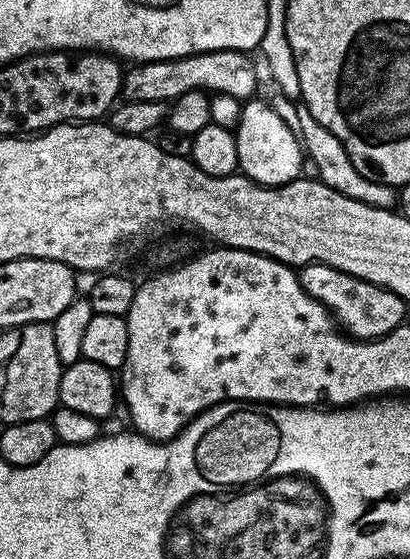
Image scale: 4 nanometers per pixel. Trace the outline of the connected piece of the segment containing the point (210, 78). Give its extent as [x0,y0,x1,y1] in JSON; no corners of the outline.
[121,51,258,104]

